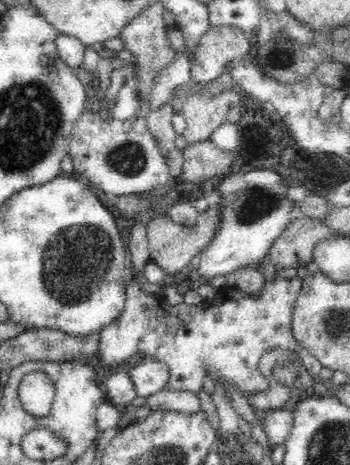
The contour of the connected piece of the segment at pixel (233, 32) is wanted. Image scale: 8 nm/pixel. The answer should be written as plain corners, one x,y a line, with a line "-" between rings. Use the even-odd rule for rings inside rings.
230,25
209,27
195,47
191,83
207,84
219,78
226,65
248,57
249,34

